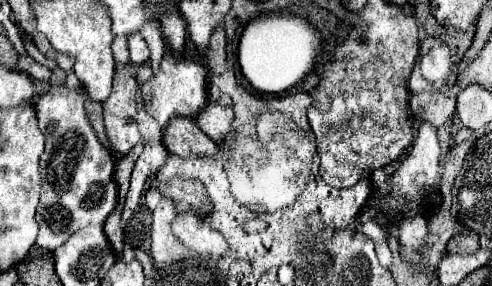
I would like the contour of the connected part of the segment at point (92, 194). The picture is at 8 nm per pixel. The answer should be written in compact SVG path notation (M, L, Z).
M56 86L36 102L38 126L46 136L46 150L40 156L42 194L36 212L36 222L40 224L36 244L46 250L56 250L72 232L84 226L104 224L116 206L116 184L112 180L114 158L98 142L86 118L84 100L86 92L82 88L68 90L66 86Z

